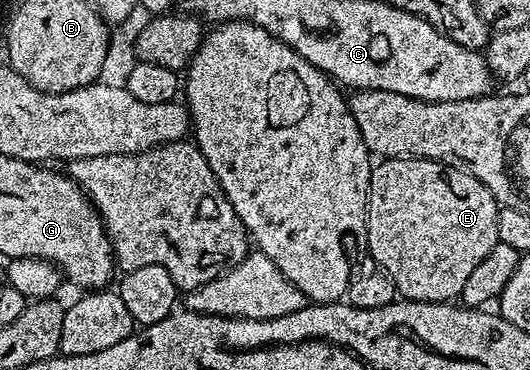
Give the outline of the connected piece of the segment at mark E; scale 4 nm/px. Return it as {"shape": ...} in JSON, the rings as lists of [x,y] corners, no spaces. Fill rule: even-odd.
{"shape":[[[385,158],[373,165],[370,176],[368,244],[366,250],[375,262],[382,264],[382,268],[386,268],[386,272],[390,272],[390,276],[396,285],[397,295],[401,299],[410,302],[452,302],[459,299],[470,272],[474,272],[474,268],[478,268],[478,264],[482,264],[482,260],[486,260],[490,248],[494,248],[494,244],[500,241],[498,236],[498,212],[500,209],[496,197],[473,174],[469,174],[467,169],[461,168],[459,165],[449,164],[447,161],[431,162],[429,158]]]}

